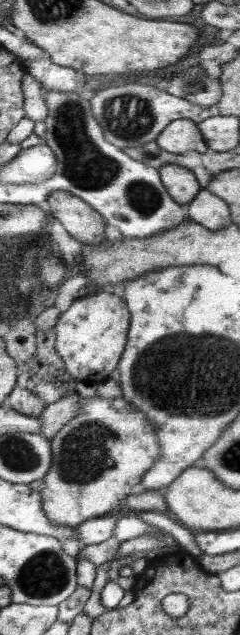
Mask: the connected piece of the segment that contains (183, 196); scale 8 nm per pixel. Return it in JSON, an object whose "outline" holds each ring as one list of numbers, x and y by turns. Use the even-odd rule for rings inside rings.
{"outline":[[167,163,158,170,164,189,176,203,189,204,202,190,195,174,183,166]]}

